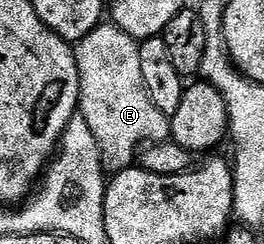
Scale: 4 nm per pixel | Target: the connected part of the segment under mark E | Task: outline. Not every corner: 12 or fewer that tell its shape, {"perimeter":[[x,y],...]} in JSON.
{"perimeter":[[103,23],[74,51],[78,112],[103,168],[132,168],[171,119],[139,41]]}

